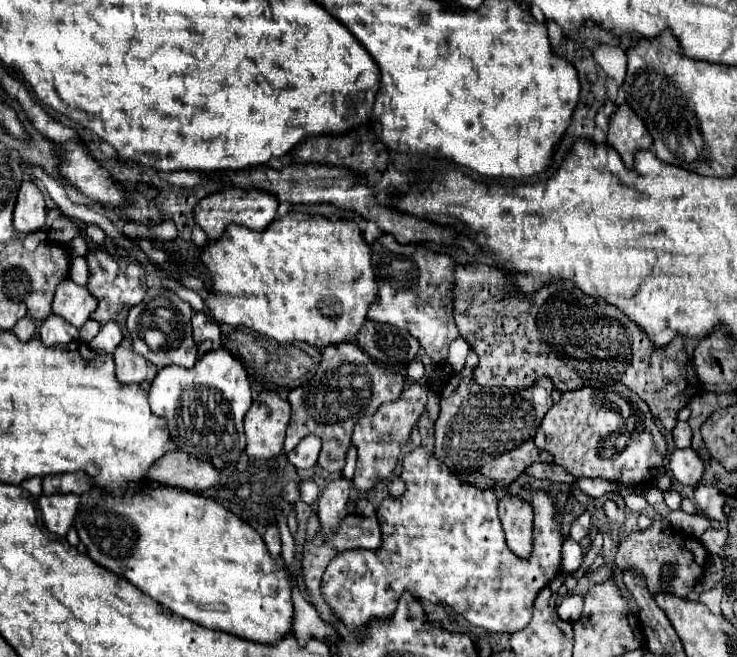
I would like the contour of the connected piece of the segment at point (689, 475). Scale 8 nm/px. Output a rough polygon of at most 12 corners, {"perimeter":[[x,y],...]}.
{"perimeter":[[692,448],[670,456],[674,480],[698,486],[704,464]]}

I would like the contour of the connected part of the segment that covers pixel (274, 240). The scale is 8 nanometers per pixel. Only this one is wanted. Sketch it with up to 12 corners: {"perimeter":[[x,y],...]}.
{"perimeter":[[350,220],[230,224],[200,256],[216,322],[356,338],[378,294]]}

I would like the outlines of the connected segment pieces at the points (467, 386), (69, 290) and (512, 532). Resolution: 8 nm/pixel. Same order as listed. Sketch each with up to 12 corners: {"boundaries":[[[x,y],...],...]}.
{"boundaries":[[[550,378],[446,382],[434,456],[460,482],[508,488],[552,456],[534,444]],[[66,278],[54,292],[52,314],[80,328],[98,302]],[[516,496],[498,502],[508,548],[532,554],[532,506]]]}

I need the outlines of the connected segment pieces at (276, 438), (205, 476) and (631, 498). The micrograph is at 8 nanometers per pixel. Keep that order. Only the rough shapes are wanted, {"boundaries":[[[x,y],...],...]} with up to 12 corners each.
{"boundaries":[[[264,392],[246,414],[246,454],[270,460],[284,448],[290,404]],[[170,450],[154,462],[150,482],[196,492],[214,486],[220,470]],[[626,494],[624,506],[630,512],[642,512],[648,502],[642,494]]]}

